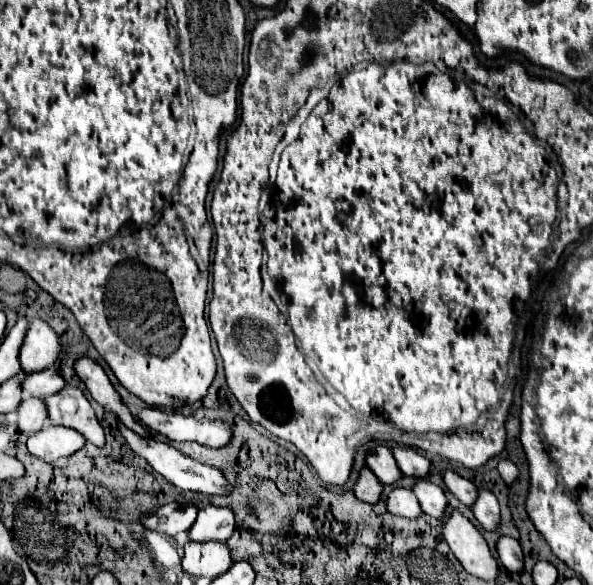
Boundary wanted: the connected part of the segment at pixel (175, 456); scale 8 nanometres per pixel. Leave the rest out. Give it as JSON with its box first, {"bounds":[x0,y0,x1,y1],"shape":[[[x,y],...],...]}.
{"bounds":[118,422,234,494],"shape":[[[118,422],[118,428],[120,428],[122,436],[126,438],[126,442],[130,444],[130,448],[132,448],[136,454],[144,456],[144,458],[148,460],[148,464],[150,464],[156,472],[160,472],[170,484],[174,484],[174,486],[178,486],[178,488],[182,488],[182,490],[192,490],[192,492],[202,492],[202,494],[224,494],[224,490],[226,490],[226,494],[230,494],[230,492],[234,490],[234,486],[226,480],[226,476],[224,476],[224,472],[222,472],[220,468],[202,464],[202,462],[198,462],[198,460],[194,460],[194,458],[182,454],[178,448],[174,448],[172,444],[168,444],[168,442],[164,442],[164,440],[142,438],[142,436],[138,436],[136,432],[132,432],[130,428],[126,428],[126,426],[120,424],[120,422]]]}

